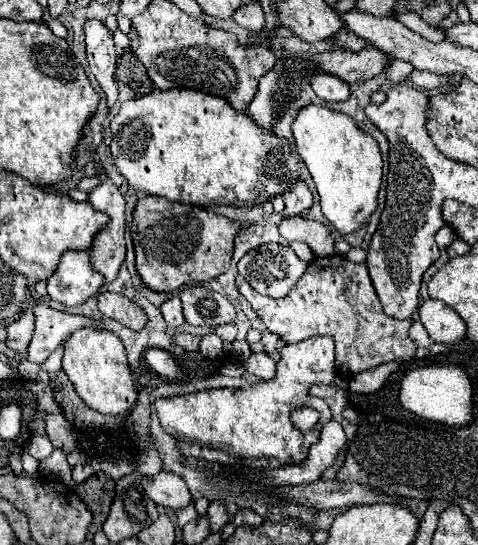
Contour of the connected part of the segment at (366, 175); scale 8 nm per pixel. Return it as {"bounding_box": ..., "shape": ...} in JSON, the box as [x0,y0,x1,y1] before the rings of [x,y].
{"bounding_box":[291,105,381,235],"shape":[[[307,105],[301,109],[291,129],[297,155],[307,165],[317,185],[321,211],[329,223],[341,235],[355,233],[367,225],[369,217],[377,209],[381,187],[381,155],[377,141],[371,135],[363,133],[345,113],[335,113],[319,105]]]}

